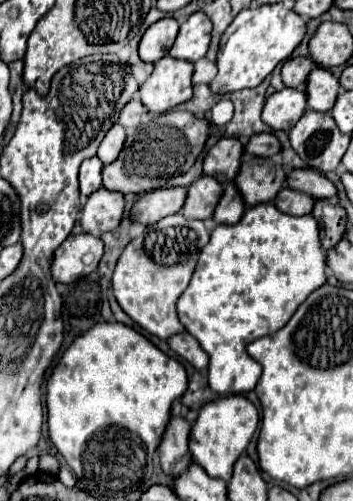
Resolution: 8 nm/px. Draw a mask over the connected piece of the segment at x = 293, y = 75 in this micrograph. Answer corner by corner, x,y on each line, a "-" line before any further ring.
296,57
296,59
288,59
282,67
282,81
286,87
302,87
306,83
308,73
312,71
316,63
310,57

